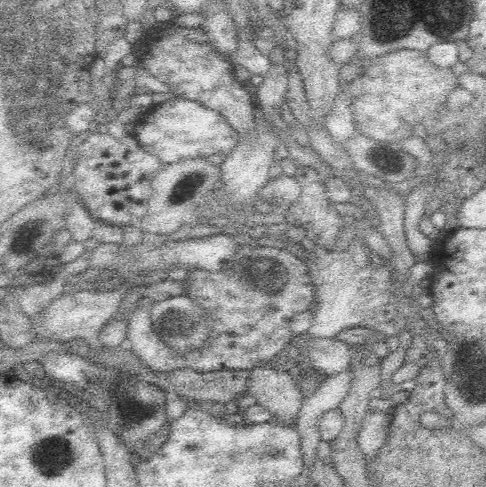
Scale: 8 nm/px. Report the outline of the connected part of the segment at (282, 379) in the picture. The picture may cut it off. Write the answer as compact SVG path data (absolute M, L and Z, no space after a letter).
M271 361L248 371L246 393L253 395L257 404L271 412L274 419L289 420L289 423L295 423L305 399L293 371L280 368Z

